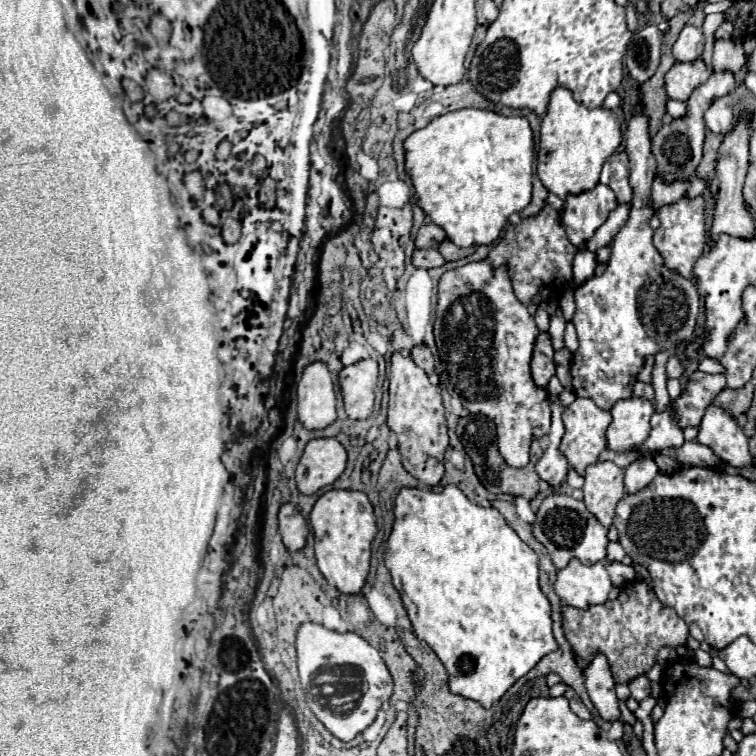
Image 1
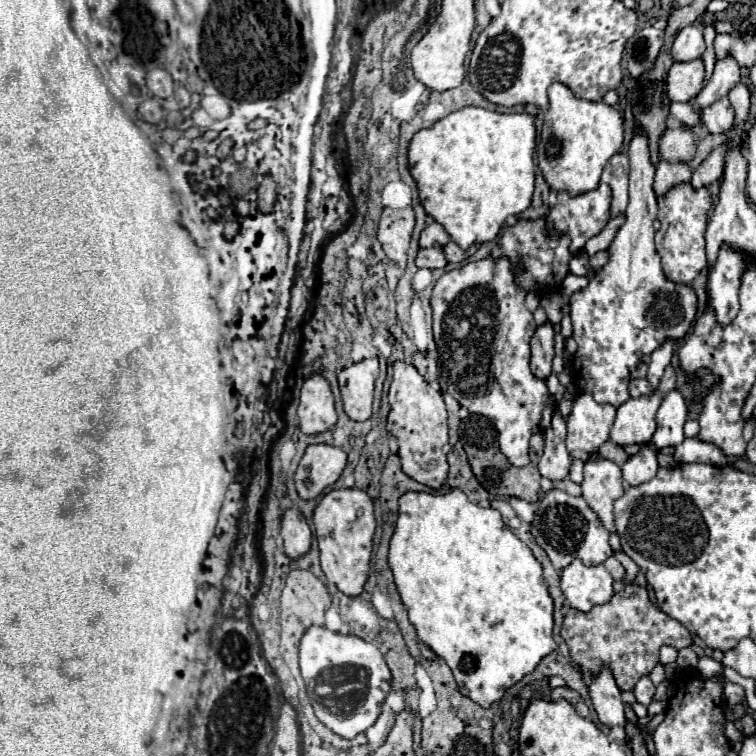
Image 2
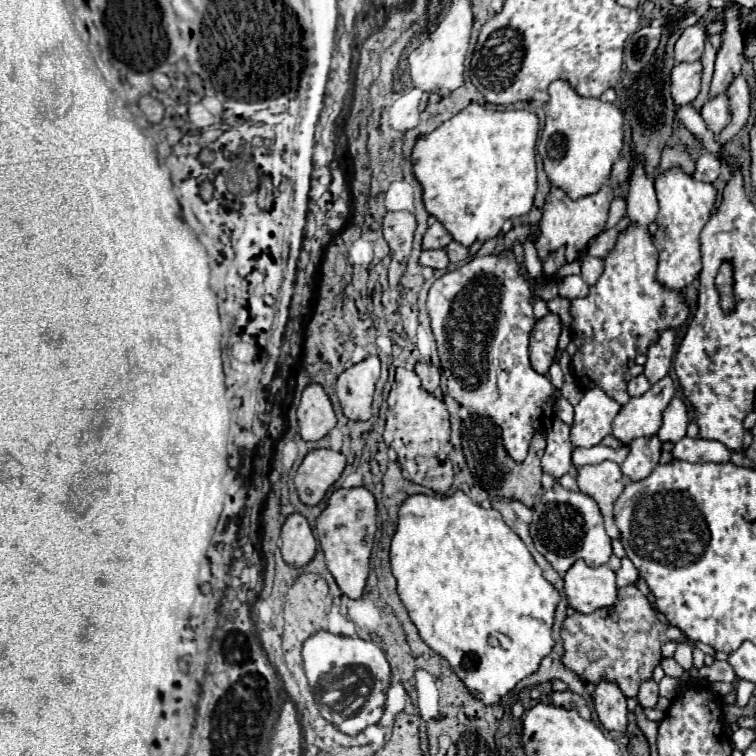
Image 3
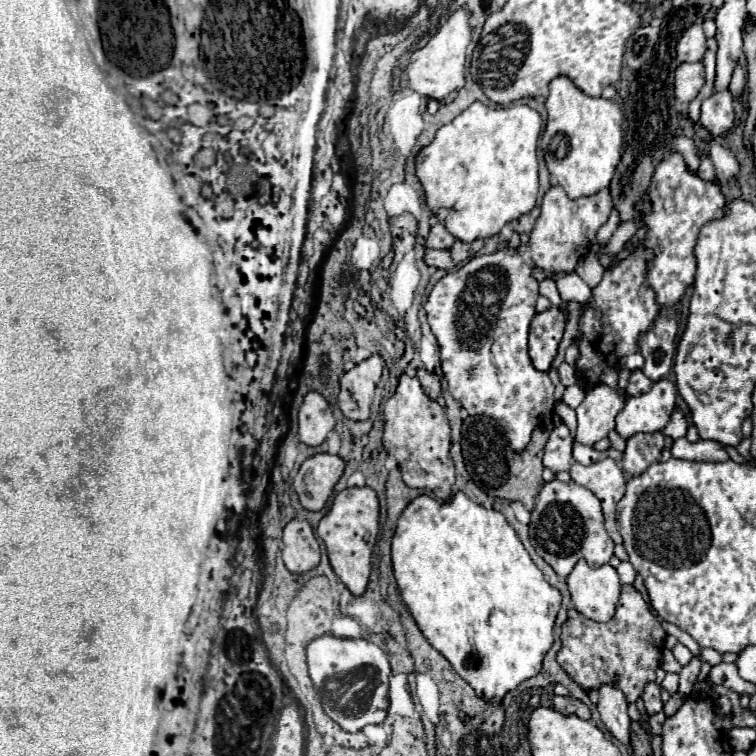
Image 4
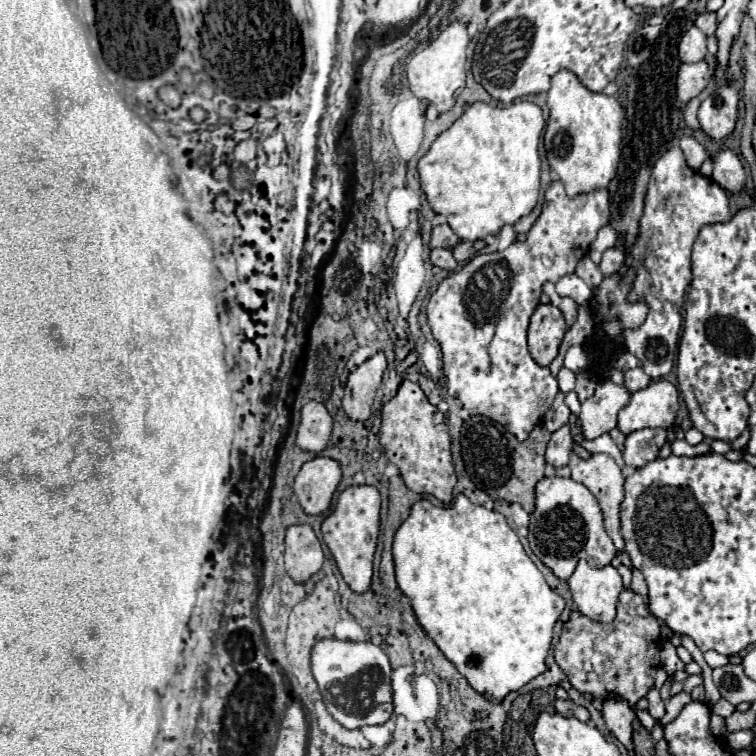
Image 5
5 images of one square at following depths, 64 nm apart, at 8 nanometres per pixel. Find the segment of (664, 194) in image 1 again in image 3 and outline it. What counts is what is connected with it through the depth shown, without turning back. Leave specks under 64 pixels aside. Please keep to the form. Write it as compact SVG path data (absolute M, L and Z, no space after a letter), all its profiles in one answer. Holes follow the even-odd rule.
M670 144L664 148L658 172L666 172L668 168L674 168L674 166L678 166L682 172L688 172L688 176L694 174L696 164L690 160L684 144Z

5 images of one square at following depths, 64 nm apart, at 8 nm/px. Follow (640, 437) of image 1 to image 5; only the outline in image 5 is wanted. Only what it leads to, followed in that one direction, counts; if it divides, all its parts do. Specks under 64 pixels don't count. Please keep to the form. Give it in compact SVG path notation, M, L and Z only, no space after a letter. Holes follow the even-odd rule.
M652 380L648 388L632 394L630 404L624 406L618 414L618 430L622 434L632 434L642 428L670 428L676 422L678 412L678 388L668 380Z

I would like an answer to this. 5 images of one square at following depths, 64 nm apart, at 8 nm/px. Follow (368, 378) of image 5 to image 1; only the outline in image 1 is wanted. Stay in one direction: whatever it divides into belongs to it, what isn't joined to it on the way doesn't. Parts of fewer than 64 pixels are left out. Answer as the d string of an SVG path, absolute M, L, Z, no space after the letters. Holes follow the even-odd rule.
M374 358L360 360L340 370L340 390L348 418L364 420L370 416L376 398L378 362Z

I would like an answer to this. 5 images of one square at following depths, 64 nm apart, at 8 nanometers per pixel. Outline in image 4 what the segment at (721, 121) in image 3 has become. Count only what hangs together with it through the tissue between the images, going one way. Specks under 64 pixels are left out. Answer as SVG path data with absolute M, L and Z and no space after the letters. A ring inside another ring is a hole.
M722 90L714 92L708 100L704 100L700 122L710 130L714 138L722 136L734 124L732 94L728 90Z

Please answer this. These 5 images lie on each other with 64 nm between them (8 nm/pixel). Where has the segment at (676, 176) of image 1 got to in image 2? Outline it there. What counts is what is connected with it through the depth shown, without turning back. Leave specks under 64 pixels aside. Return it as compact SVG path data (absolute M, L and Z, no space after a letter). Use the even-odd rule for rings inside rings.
M730 56L724 60L718 60L714 66L712 78L704 84L704 88L692 100L692 106L696 108L696 112L700 112L702 108L710 106L718 98L726 96L738 84L738 80L740 80L740 66L736 64L736 60ZM680 126L680 128L666 128L660 136L660 148L658 156L666 162L684 162L688 164L696 156L696 128L692 126Z

